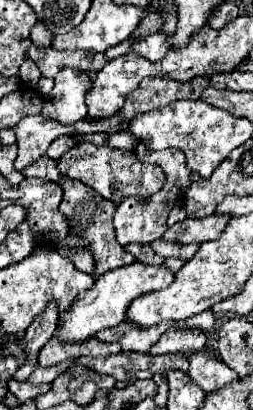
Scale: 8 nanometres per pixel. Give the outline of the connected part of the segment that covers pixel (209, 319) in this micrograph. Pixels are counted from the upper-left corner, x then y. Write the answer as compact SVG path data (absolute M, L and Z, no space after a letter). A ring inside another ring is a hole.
M206 310L206 312L198 314L198 316L192 316L190 320L178 322L178 328L200 328L202 332L206 332L210 336L212 328L214 328L214 314L210 310Z

